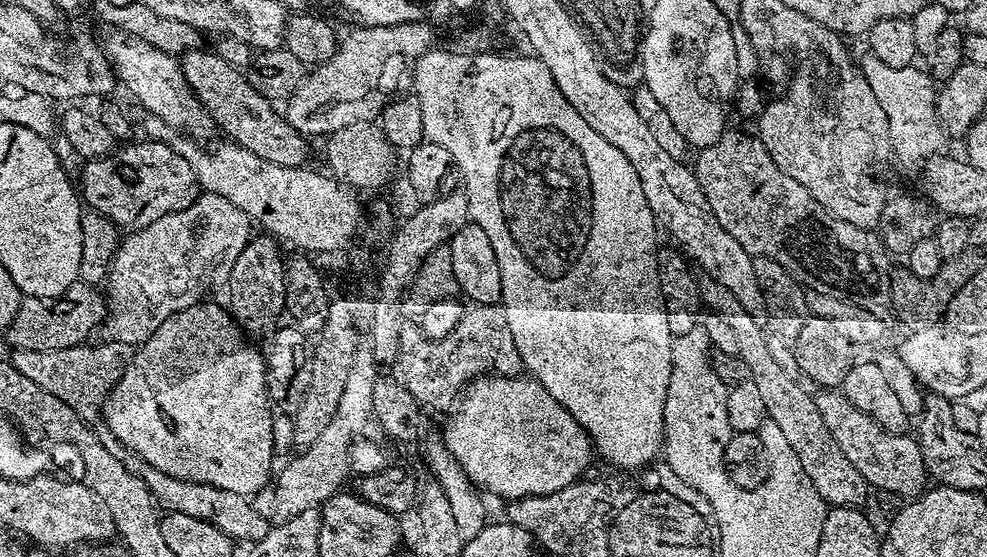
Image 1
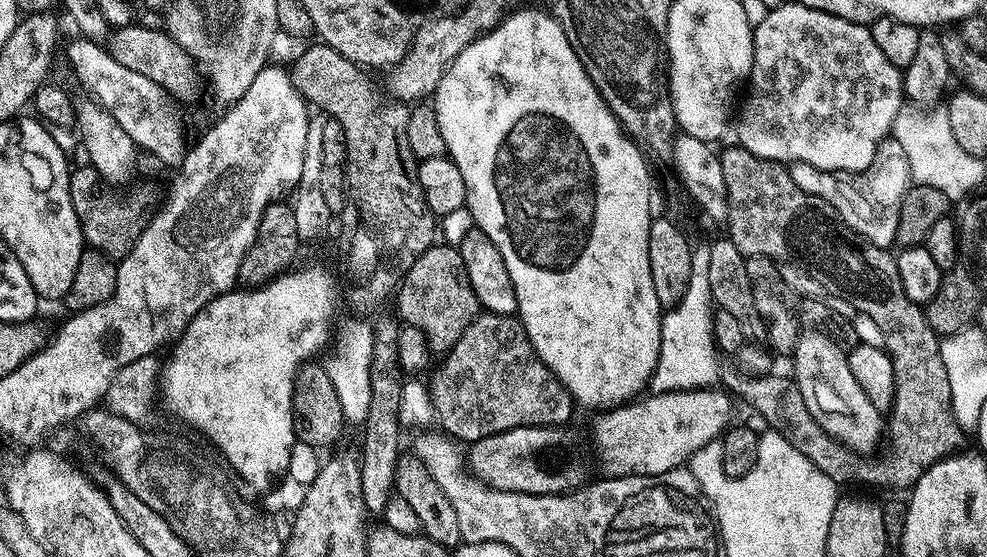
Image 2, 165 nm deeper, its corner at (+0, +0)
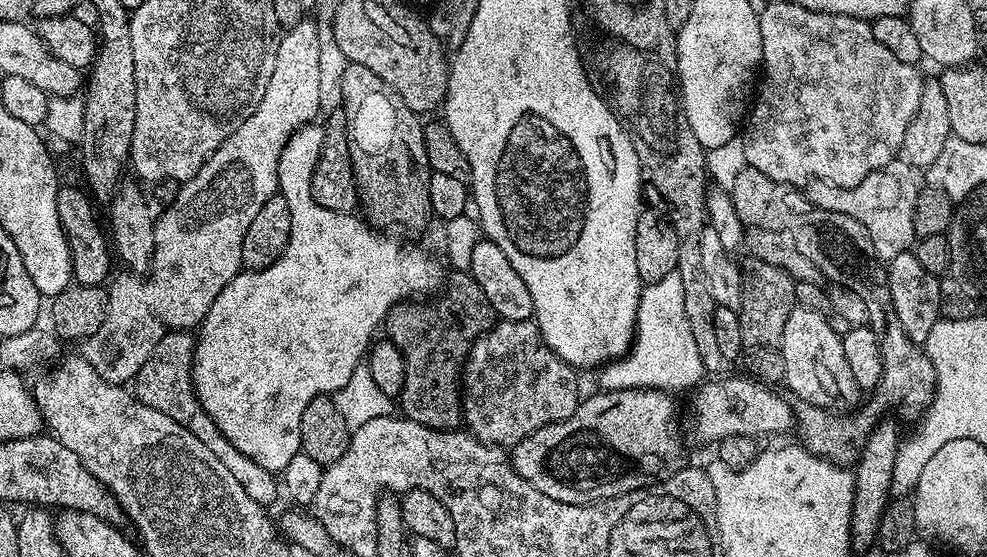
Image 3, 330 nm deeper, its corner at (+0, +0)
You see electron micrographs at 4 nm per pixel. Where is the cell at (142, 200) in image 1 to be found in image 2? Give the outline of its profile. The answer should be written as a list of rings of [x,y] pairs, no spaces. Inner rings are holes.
[[[83,167],[71,169],[70,198],[74,206],[74,214],[78,214],[84,243],[87,247],[97,248],[111,260],[119,262],[124,259],[126,254],[130,254],[130,250],[138,242],[142,230],[152,219],[154,209],[157,207],[156,188],[152,184],[140,184],[137,188],[130,189],[125,196],[119,196],[112,189],[115,187],[109,186],[104,177],[96,173],[95,168]]]

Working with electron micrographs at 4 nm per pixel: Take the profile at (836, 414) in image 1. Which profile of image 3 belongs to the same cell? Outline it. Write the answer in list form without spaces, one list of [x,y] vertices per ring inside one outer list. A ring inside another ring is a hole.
[[[795,307],[786,318],[786,330],[780,335],[778,345],[786,362],[784,384],[797,400],[805,400],[819,408],[856,410],[861,407],[862,390],[854,382],[854,373],[846,362],[846,350],[842,350],[842,338],[830,326],[827,315],[809,308]]]

